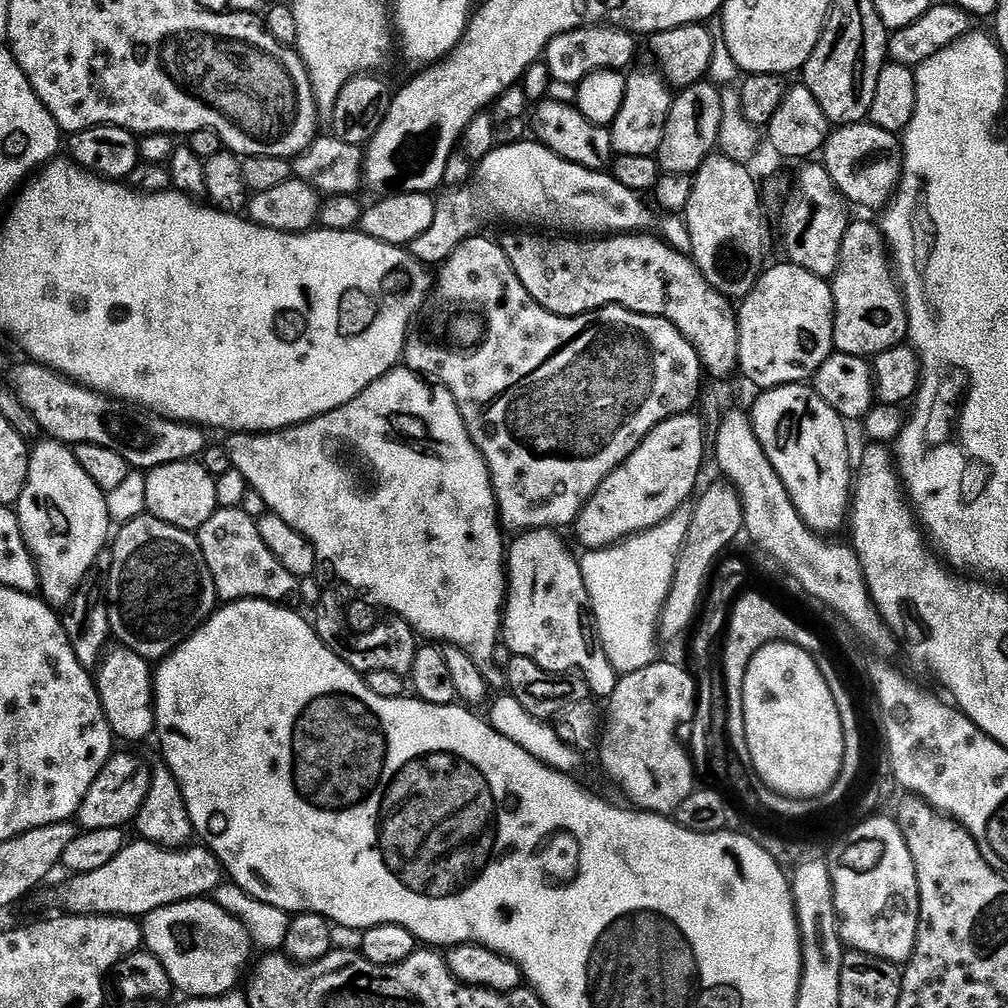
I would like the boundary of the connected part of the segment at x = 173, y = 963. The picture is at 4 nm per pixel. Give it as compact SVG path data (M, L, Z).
M211 899L186 900L148 913L144 924L144 940L147 951L158 958L166 970L171 987L188 998L215 1000L229 995L240 980L240 975L249 967L248 951L254 948L254 941L244 929L244 923L232 916L224 908L218 907Z

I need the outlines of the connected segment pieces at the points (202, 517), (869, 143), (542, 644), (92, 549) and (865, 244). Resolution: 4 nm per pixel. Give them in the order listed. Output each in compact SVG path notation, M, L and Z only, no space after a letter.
M192 462L162 464L147 473L146 512L163 524L196 534L216 513L216 477L205 470L203 463L188 463Z
M871 122L846 124L837 127L824 143L822 163L849 205L880 210L900 186L900 171L904 168L902 140L897 133L882 130Z
M540 544L513 556L511 553L507 557L506 568L510 573L510 599L502 620L502 640L512 655L530 658L542 670L553 674L575 674L588 685L593 697L615 696L618 673L603 647L597 643L598 633L590 615L586 582L580 573L577 557L572 557L560 544Z
M48 438L31 449L28 458L28 481L14 505L14 511L20 520L26 546L31 550L32 559L38 565L43 595L53 605L67 605L84 577L93 571L92 563L99 558L100 551L108 540L110 521L106 494L101 488L94 486L90 474L86 474L86 470L78 466L78 458L69 445Z
M853 219L842 238L840 261L836 267L835 276L830 280L832 286L832 301L836 307L836 325L832 342L837 352L845 352L851 356L875 358L886 350L899 348L908 336L908 310L904 306L902 289L894 275L890 263L890 253L884 242L884 235L875 223L868 220Z

